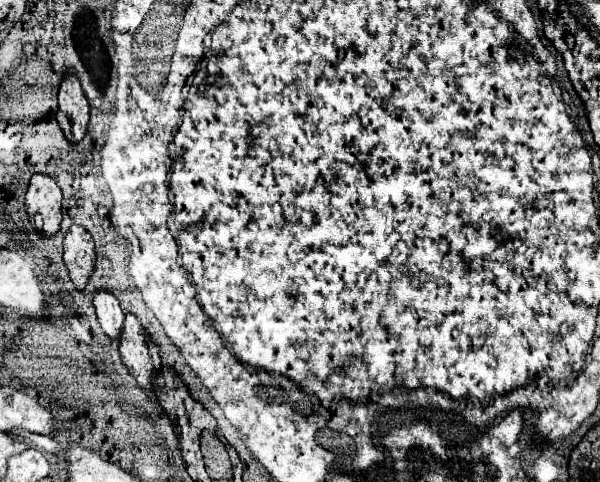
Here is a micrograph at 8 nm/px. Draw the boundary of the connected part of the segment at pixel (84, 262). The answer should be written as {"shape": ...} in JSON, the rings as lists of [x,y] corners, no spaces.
{"shape":[[[81,225],[69,227],[63,243],[63,261],[77,289],[83,289],[87,283],[87,277],[93,271],[95,245],[93,245],[93,237]]]}

